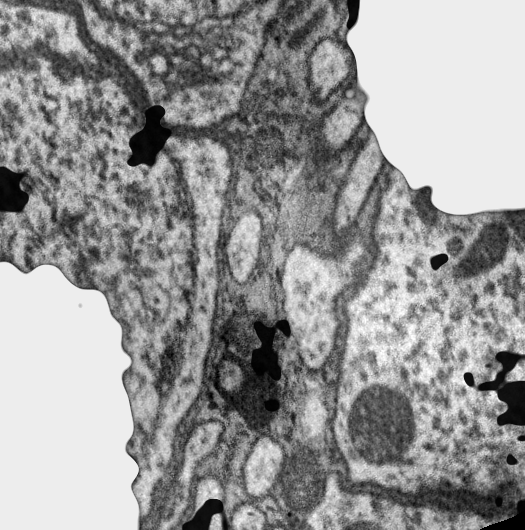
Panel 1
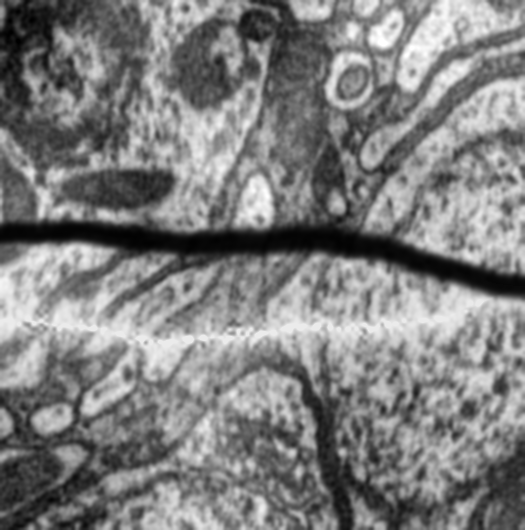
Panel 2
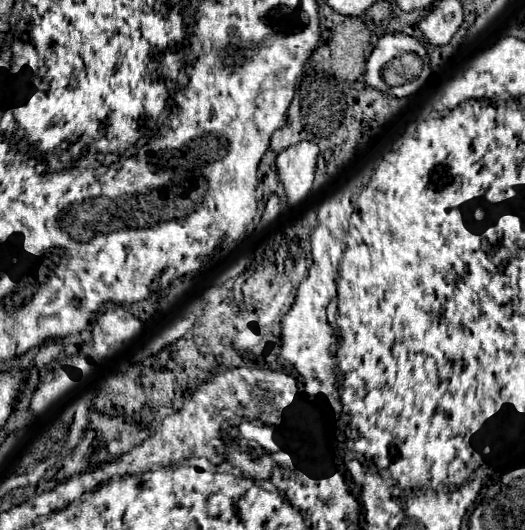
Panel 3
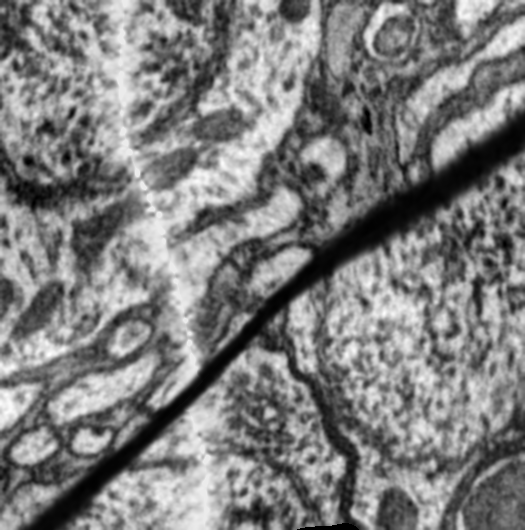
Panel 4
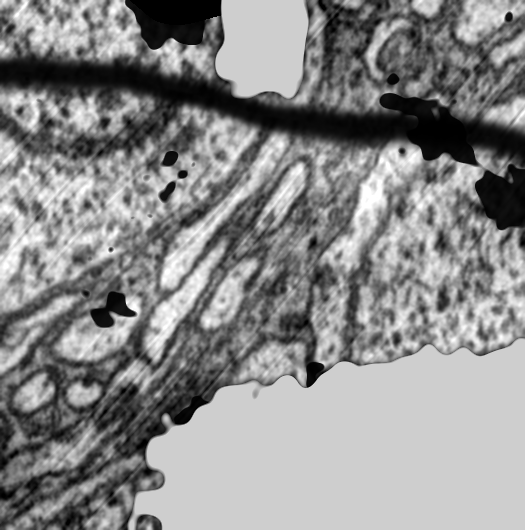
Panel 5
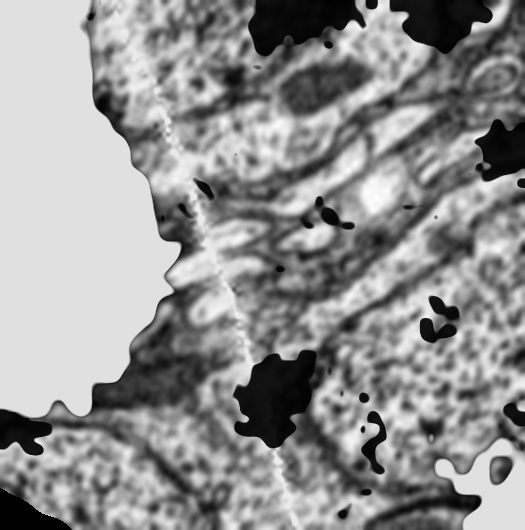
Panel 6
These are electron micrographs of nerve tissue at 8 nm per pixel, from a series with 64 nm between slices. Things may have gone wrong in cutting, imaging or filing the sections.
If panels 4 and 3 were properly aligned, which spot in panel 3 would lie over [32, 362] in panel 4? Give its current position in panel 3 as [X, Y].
[35, 326]

